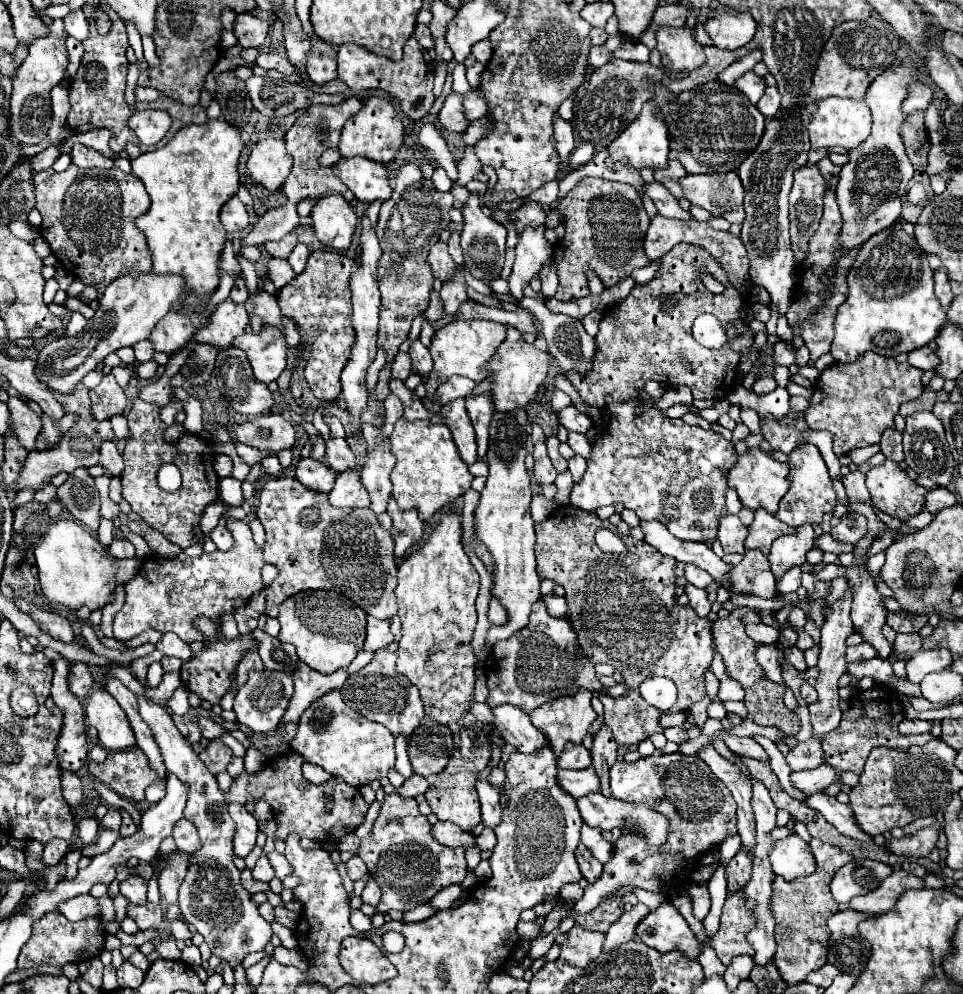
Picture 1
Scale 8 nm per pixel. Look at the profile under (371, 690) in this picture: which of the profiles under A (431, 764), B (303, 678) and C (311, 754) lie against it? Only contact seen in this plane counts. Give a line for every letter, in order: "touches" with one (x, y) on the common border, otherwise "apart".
A: touches (416, 727)
B: touches (344, 682)
C: touches (364, 716)

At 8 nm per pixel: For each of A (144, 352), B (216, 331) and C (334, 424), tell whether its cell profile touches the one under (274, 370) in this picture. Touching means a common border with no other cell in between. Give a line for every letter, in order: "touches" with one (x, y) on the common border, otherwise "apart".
A: apart
B: touches (239, 334)
C: apart

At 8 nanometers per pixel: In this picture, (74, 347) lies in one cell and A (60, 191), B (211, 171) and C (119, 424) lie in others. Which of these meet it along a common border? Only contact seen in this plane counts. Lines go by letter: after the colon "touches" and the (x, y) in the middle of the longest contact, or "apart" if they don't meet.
A: touches (119, 274)
B: touches (175, 273)
C: apart

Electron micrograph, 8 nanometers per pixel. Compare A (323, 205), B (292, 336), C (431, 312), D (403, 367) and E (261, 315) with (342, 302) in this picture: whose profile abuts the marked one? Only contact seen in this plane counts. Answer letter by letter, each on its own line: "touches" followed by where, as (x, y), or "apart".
A: touches (335, 250)
B: touches (295, 327)
C: apart
D: apart
E: touches (280, 307)

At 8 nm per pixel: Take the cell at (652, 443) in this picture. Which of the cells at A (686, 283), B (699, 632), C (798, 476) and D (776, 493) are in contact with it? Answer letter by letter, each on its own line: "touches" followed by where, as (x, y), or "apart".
A: touches (621, 400)
B: touches (581, 508)
C: apart
D: touches (729, 470)

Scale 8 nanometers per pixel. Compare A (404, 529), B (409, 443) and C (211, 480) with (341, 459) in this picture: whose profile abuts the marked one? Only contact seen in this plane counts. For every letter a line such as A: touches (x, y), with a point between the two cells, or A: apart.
A: apart
B: apart
C: apart

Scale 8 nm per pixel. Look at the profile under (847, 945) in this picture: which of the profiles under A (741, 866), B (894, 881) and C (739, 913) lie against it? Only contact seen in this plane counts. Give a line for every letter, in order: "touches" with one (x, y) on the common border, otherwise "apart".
A: apart
B: touches (859, 912)
C: apart

